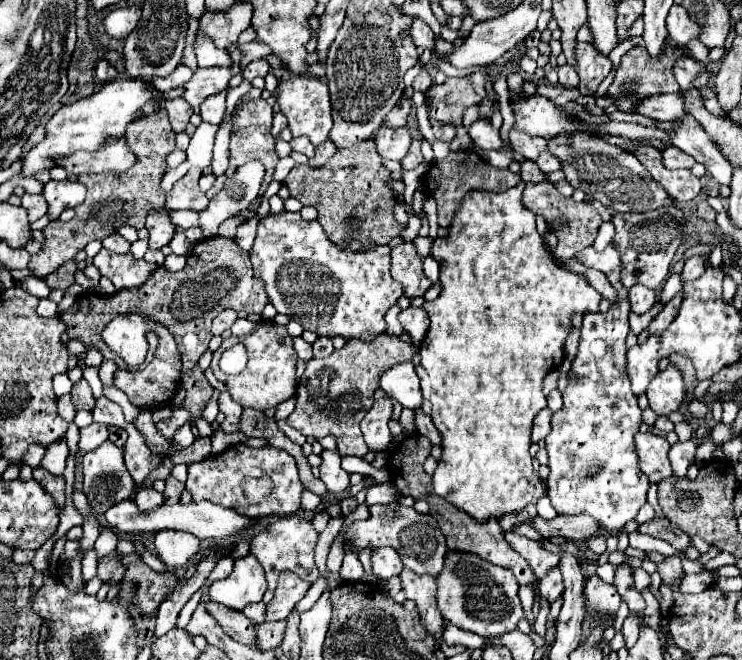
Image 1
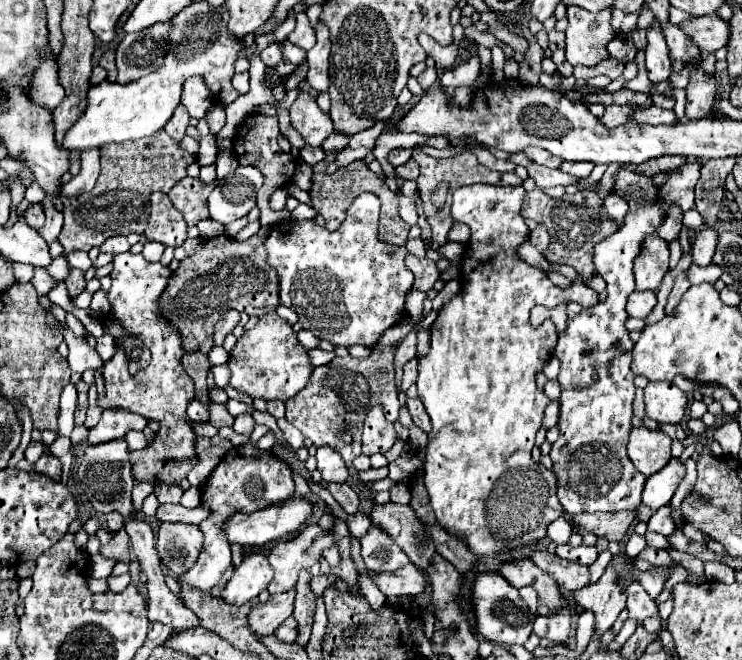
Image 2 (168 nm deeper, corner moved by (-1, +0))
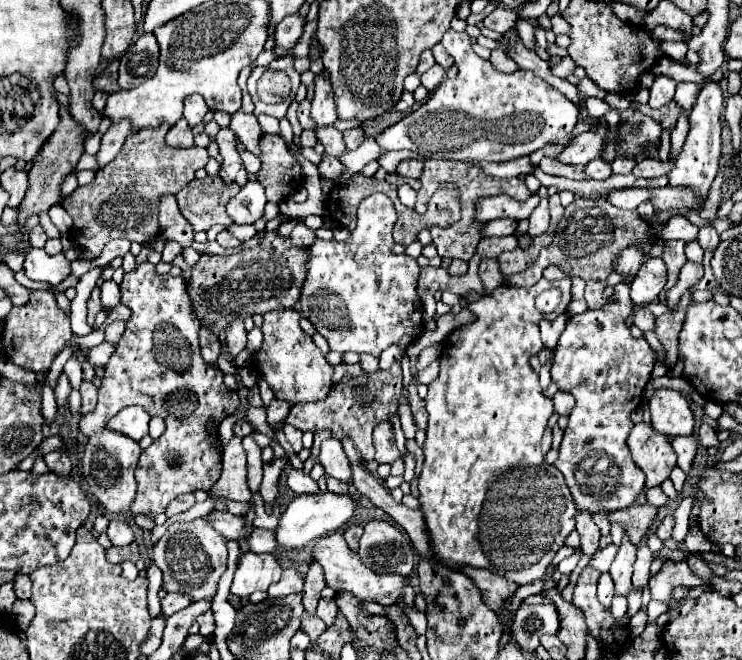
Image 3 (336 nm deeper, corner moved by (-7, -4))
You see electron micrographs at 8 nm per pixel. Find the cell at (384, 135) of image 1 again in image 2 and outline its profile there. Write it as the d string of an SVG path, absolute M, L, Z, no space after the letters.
M394 148L394 150L388 154L388 162L390 162L394 168L406 164L410 158L412 158L412 150L410 150L410 148Z

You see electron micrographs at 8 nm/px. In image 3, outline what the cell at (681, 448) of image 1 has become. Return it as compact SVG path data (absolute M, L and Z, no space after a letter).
M660 486L646 490L646 498L648 498L648 502L654 504L654 506L664 506L664 504L668 502L668 496L662 492Z

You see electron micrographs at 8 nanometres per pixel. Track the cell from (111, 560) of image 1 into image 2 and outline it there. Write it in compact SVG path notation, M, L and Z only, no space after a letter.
M120 528L116 534L114 534L114 538L106 544L106 546L102 546L100 548L100 554L104 556L104 558L114 558L114 560L118 560L118 562L128 562L130 560L130 538L128 538L128 534L126 534L126 530L124 528Z

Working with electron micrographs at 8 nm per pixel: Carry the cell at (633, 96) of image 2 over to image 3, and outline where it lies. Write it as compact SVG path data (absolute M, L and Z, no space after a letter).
M670 102L670 104L666 104L666 106L662 106L660 110L652 110L650 106L646 106L646 104L634 104L636 108L640 108L640 112L642 114L646 114L646 116L652 116L654 120L658 120L660 124L662 124L662 128L674 128L676 126L676 120L678 120L678 114L682 112L680 110L680 106L676 104L676 102Z

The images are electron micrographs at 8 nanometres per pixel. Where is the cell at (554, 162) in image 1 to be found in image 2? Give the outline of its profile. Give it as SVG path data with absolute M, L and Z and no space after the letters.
M564 162L564 164L560 166L562 172L570 174L570 176L576 176L576 178L588 176L588 174L592 172L592 168L594 168L592 162Z

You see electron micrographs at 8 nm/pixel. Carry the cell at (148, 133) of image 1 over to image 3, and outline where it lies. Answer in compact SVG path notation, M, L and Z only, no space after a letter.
M160 124L160 128L144 128L144 132L136 132L136 134L128 136L120 154L110 164L106 164L102 170L98 170L96 180L88 186L76 188L74 194L62 204L74 220L74 228L70 234L80 248L86 248L94 256L98 256L102 252L102 248L114 238L126 238L126 240L138 242L138 244L150 244L156 240L158 228L160 228L158 226L158 202L160 202L160 198L164 194L178 194L186 184L192 182L194 172L204 168L208 158L210 158L206 148L192 146L188 150L176 150L176 148L168 146L164 142L166 130L168 130L168 124Z

